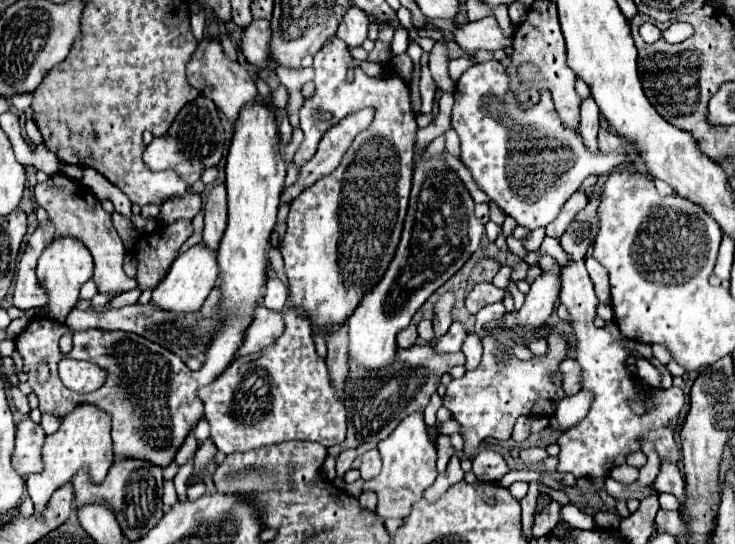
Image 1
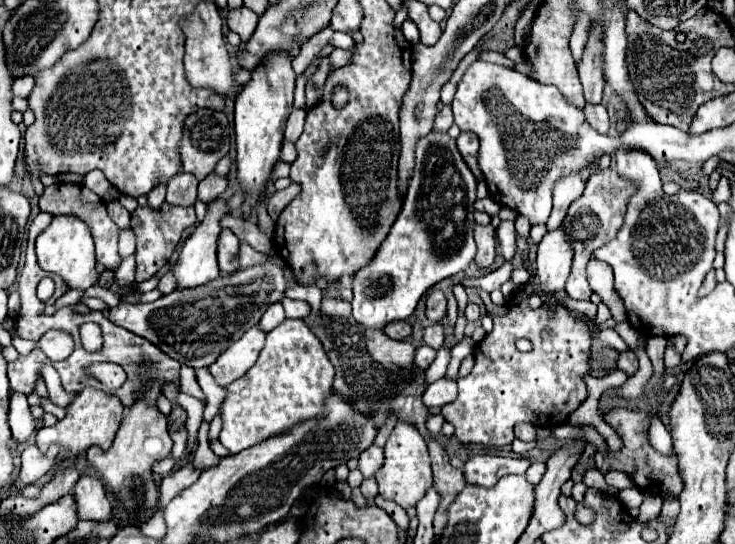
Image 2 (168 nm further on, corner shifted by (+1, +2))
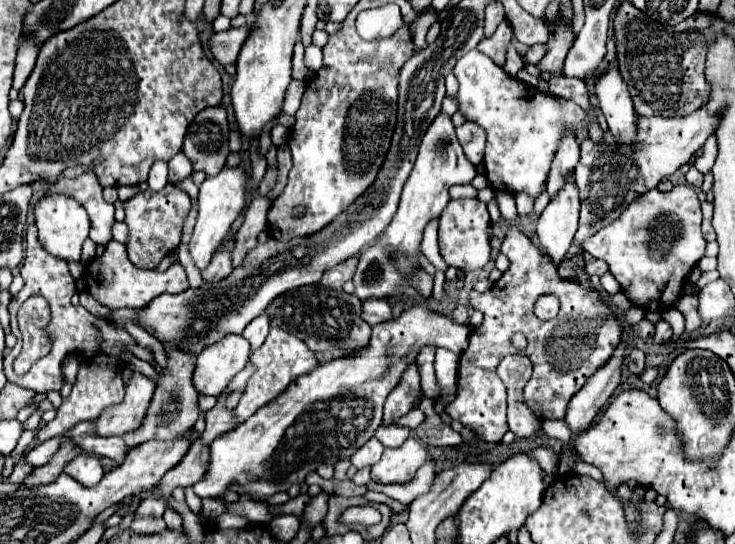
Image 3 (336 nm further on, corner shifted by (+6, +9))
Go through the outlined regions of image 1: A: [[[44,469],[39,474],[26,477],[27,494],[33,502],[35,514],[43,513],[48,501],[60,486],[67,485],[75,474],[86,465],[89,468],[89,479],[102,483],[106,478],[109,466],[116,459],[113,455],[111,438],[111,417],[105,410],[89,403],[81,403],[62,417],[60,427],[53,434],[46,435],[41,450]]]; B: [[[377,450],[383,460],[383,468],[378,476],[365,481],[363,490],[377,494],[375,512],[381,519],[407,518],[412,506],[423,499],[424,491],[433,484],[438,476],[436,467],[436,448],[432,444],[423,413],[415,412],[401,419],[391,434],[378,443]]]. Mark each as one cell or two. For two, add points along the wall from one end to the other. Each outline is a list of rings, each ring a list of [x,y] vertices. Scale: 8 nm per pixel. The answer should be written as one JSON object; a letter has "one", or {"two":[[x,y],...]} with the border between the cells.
{"A":"one","B":"one"}

